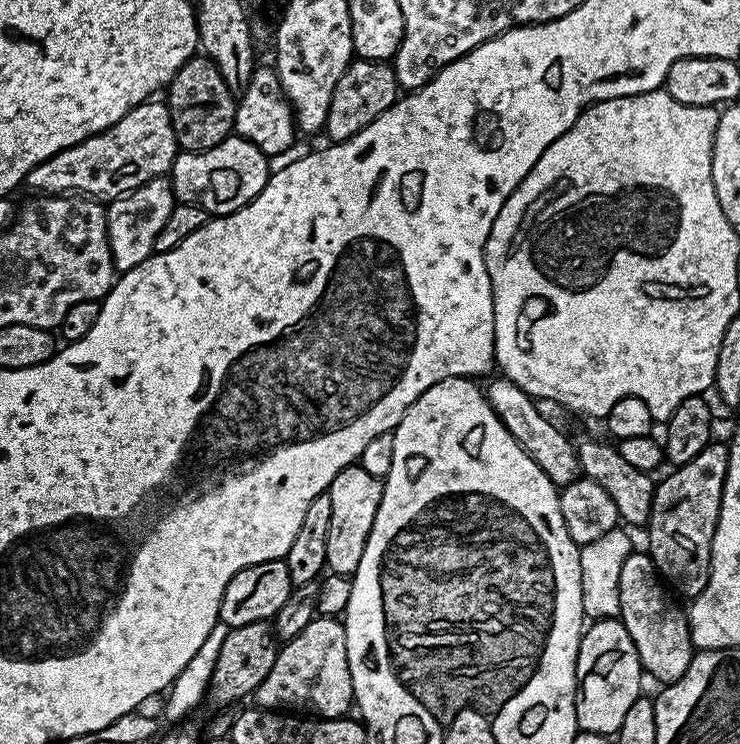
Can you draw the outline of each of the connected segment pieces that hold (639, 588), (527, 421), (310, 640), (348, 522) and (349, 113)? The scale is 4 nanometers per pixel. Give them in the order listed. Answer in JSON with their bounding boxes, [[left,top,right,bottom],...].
[[618,550,694,685],[485,376,581,488],[255,615,353,720],[326,466,384,577],[324,59,400,142]]

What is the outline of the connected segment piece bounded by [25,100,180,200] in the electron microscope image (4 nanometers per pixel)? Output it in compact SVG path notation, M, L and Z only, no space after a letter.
M144 101L106 131L54 154L27 175L25 185L43 195L81 194L93 199L113 200L155 177L165 177L179 156L180 147L167 103L158 101Z

